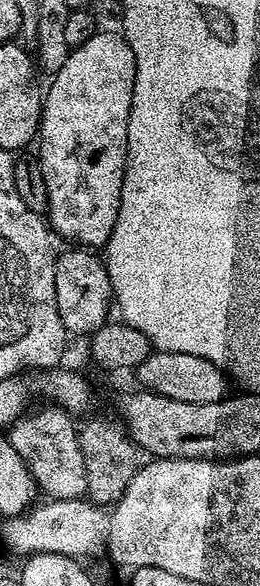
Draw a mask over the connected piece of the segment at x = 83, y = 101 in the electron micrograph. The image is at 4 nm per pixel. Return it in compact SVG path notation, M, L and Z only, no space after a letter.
M99 32L71 49L68 60L64 60L64 68L49 79L50 87L45 87L36 139L36 161L40 164L40 172L44 172L44 188L48 188L46 214L49 225L59 239L70 241L67 243L82 248L102 248L112 234L126 175L128 116L135 80L136 60L125 37L118 32Z

